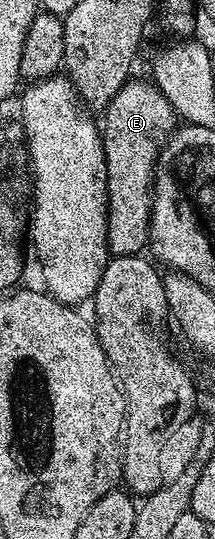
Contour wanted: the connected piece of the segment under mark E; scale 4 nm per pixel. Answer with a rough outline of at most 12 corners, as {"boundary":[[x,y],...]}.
{"boundary":[[131,78],[101,113],[106,244],[150,239],[154,166],[176,131],[157,84]]}

